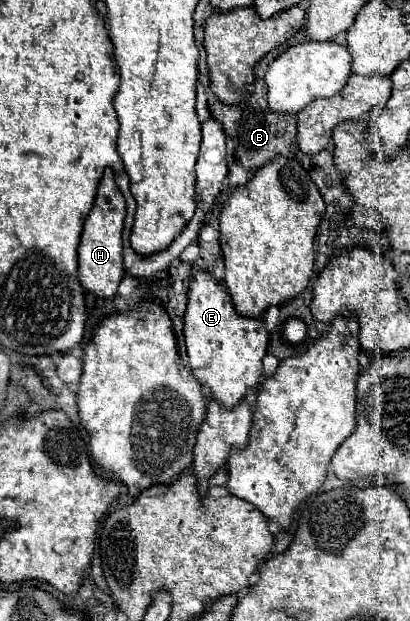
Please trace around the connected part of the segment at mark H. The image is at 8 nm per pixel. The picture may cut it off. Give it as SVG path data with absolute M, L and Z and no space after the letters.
M112 170L104 172L104 178L100 182L94 208L90 210L84 232L78 248L78 280L82 288L88 294L94 294L96 298L110 300L114 298L120 280L124 278L124 264L122 264L122 228L124 228L124 216L126 216L126 202L122 192L118 190Z

